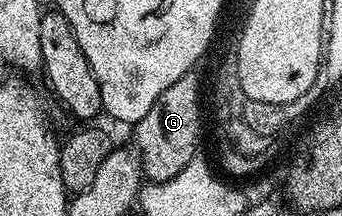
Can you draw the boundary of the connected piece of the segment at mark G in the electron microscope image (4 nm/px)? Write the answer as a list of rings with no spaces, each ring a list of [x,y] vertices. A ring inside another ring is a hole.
[[[192,73],[181,77],[181,81],[173,81],[161,97],[141,117],[141,121],[134,124],[135,131],[134,150],[137,152],[140,163],[143,164],[143,174],[152,183],[164,183],[185,165],[189,165],[191,160],[200,154],[199,134],[203,131],[203,115],[199,112],[199,79],[198,74]]]

